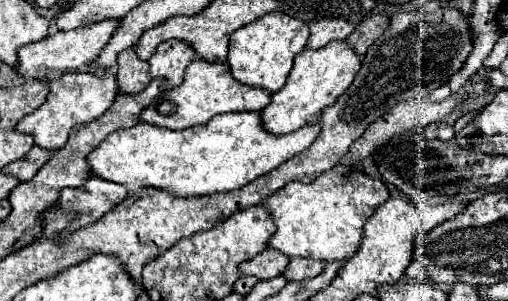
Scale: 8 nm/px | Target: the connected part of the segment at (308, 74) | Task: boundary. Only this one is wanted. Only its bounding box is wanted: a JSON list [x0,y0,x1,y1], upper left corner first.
[261,41,361,135]

